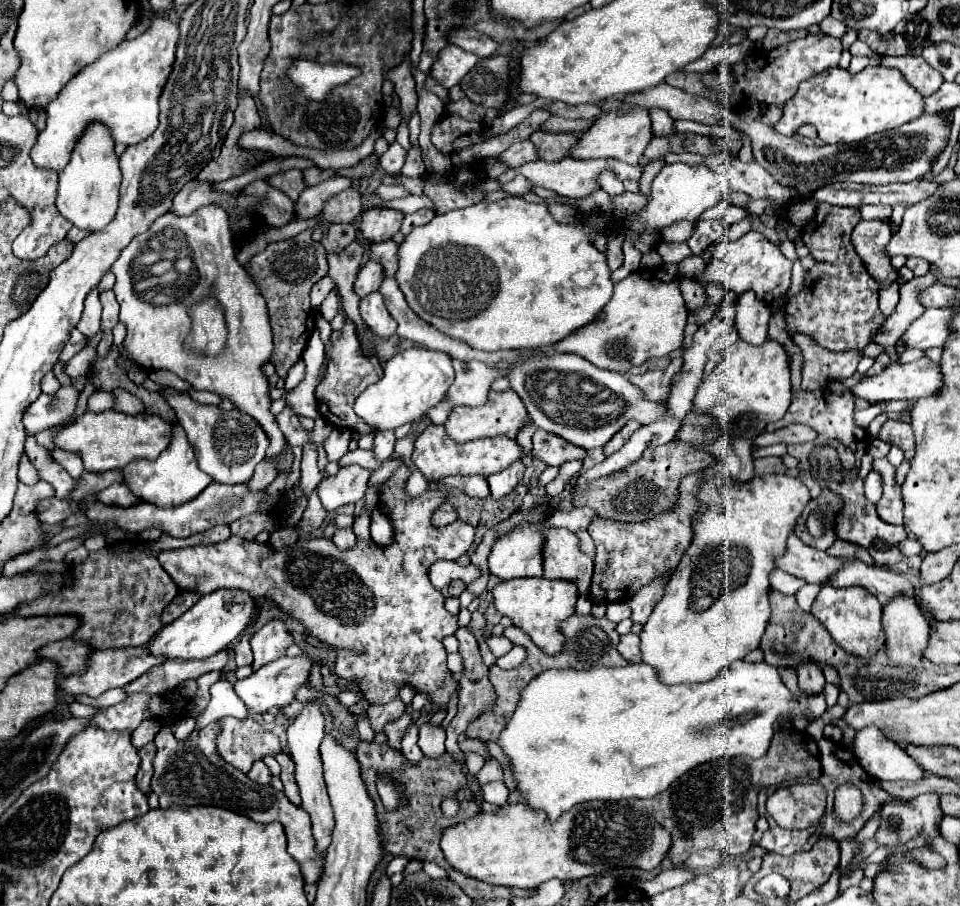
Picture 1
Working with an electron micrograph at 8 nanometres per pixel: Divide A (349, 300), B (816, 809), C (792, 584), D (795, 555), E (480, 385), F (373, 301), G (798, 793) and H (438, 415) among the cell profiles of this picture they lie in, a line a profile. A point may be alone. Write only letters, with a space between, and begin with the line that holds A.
A
B G
C
D
E H
F

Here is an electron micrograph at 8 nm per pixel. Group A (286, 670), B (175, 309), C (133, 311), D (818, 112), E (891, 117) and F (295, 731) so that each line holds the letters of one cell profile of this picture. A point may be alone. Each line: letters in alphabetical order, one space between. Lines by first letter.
A
B C
D E
F

